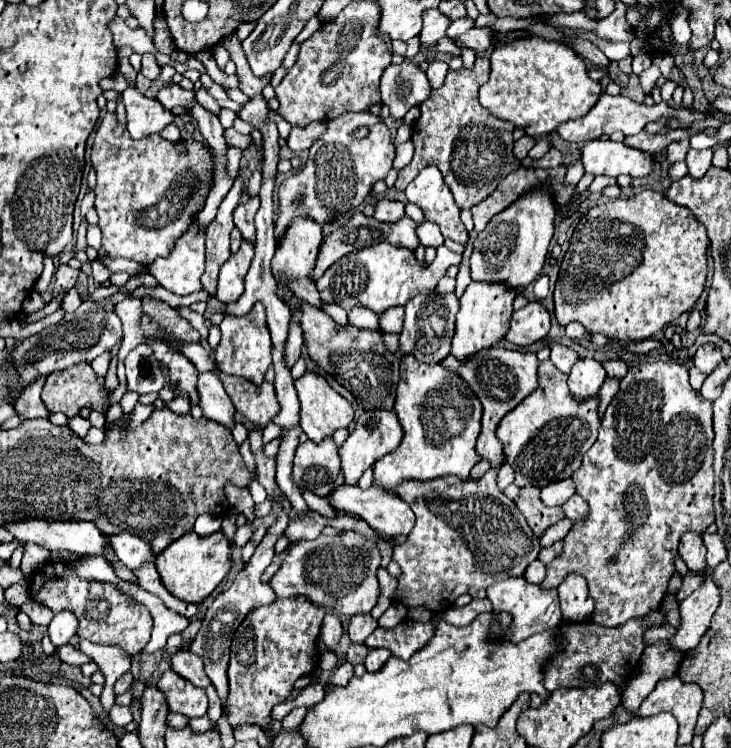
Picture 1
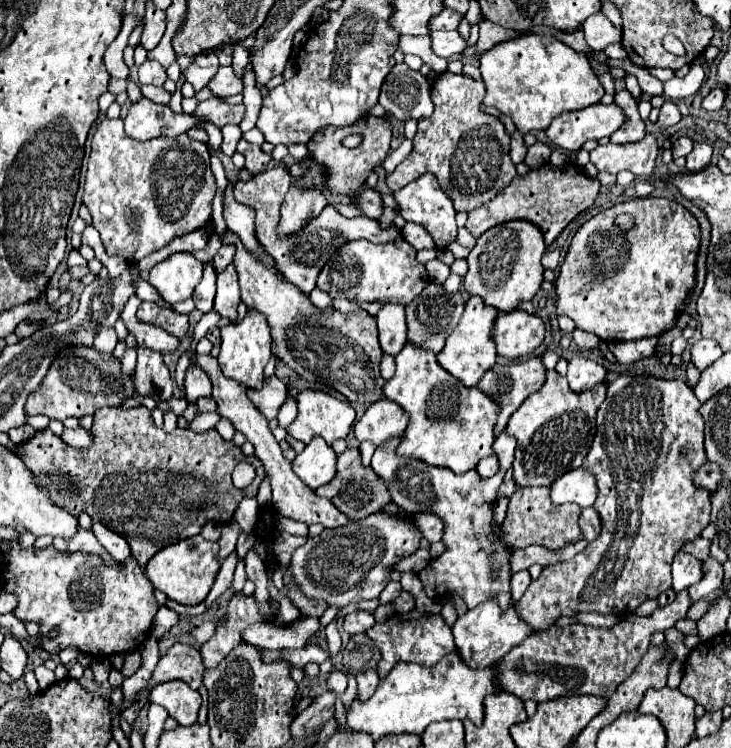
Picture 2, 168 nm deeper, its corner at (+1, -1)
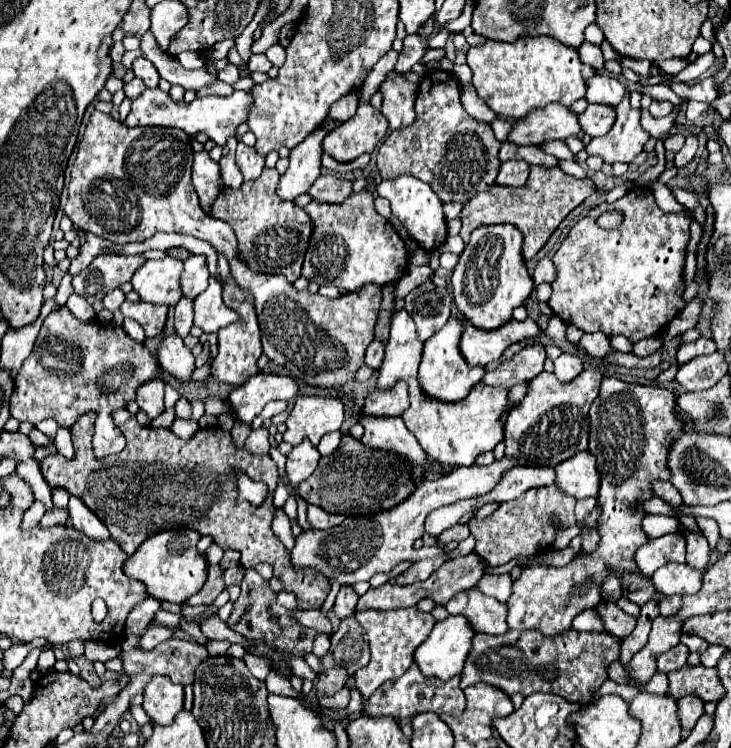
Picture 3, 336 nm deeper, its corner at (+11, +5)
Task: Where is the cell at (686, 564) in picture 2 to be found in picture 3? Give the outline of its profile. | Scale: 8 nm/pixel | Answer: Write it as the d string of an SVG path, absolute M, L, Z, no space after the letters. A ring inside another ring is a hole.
M668 563L656 569L652 583L662 595L690 595L702 587L702 573L686 563Z

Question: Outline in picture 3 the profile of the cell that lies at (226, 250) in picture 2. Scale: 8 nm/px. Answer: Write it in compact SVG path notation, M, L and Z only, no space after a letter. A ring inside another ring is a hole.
M192 255L184 263L184 271L180 273L180 289L182 297L196 299L208 287L208 267L204 255Z

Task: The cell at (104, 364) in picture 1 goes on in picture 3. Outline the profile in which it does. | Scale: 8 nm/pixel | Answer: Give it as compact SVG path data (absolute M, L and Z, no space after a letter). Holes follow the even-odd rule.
M76 293L68 299L66 307L68 307L68 309L72 311L72 315L74 315L76 319L80 319L80 321L92 321L92 319L96 317L96 313L94 313L92 307L88 305L88 301L86 301L84 297L76 295Z

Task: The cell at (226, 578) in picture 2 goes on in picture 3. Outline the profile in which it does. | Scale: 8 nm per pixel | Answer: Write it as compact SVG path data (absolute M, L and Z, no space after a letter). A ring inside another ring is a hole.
M232 567L232 569L226 569L224 571L224 583L230 587L230 585L240 585L244 579L244 569L242 567Z

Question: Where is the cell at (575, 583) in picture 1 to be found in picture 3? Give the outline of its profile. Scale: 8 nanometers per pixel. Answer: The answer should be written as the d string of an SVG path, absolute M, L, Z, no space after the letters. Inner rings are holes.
M604 603L600 607L596 607L598 613L602 615L602 621L604 621L604 627L610 635L614 637L628 637L634 627L636 627L636 619L632 615L626 615L624 611L620 611L614 603Z

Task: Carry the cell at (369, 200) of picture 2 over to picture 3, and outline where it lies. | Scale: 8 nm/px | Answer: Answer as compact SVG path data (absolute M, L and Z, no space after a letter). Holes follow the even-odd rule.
M320 175L308 189L308 195L312 199L324 203L340 203L350 193L352 193L352 183L348 179L340 179L334 175Z

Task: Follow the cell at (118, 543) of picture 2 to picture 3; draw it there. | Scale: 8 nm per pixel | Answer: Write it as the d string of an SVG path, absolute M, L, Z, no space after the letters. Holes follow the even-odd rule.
M70 495L68 511L70 511L70 523L78 531L88 535L90 539L110 539L110 533L108 533L106 525L100 523L100 519L84 505L84 501L80 497Z

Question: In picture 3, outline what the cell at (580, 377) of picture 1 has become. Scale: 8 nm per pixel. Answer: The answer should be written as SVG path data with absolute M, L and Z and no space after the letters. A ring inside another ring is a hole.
M562 353L556 361L554 361L554 373L560 381L572 381L582 373L582 361L576 355L570 353Z

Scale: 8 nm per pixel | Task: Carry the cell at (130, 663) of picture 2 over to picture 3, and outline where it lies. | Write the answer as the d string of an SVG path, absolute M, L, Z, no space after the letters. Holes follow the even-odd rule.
M150 625L146 629L146 633L142 635L142 641L140 641L140 647L142 649L154 649L158 643L170 639L174 633L174 629L170 627L162 627L162 625Z

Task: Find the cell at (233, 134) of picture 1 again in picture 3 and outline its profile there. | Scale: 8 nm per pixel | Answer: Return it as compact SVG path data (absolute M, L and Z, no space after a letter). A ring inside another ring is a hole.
M240 141L238 149L236 149L236 165L242 171L244 181L252 181L252 179L260 177L260 173L264 169L264 157L260 157L260 153L256 153L254 147L248 147Z

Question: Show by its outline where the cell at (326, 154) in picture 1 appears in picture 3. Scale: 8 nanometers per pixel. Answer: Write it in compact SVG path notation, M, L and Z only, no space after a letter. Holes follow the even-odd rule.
M360 103L350 121L328 133L324 139L324 153L332 155L340 163L354 161L362 153L372 153L384 139L386 131L388 121L384 121L384 115L370 103Z

